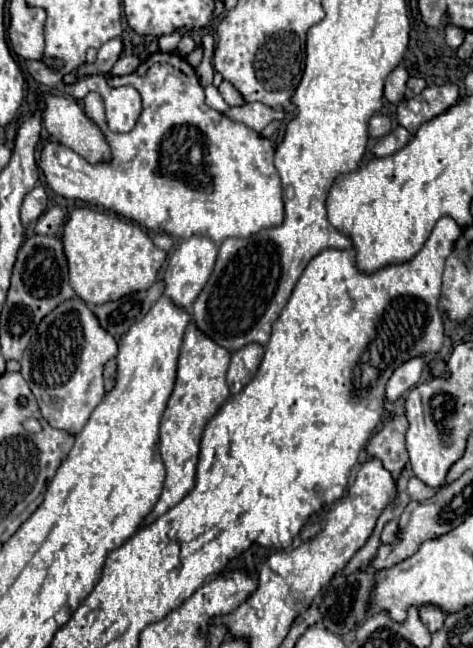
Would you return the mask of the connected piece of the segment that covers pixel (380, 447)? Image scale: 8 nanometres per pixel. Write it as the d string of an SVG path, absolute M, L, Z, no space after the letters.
M395 416L391 422L385 422L383 428L369 440L367 452L383 462L387 470L397 478L407 464L407 450L405 450L405 430L407 418Z

